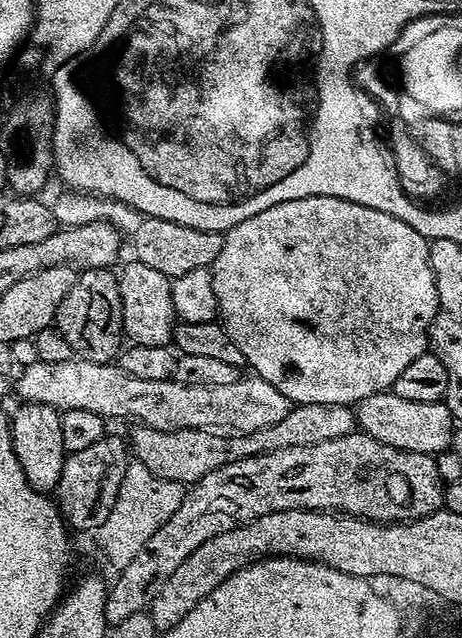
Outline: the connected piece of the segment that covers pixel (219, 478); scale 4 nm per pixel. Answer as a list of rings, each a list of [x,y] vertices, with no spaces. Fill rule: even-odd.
[[[355,430],[344,438],[332,438],[332,442],[316,442],[312,446],[288,446],[284,450],[261,452],[259,456],[249,456],[220,466],[204,478],[186,488],[186,497],[176,506],[176,514],[140,546],[136,558],[128,566],[117,569],[114,585],[109,585],[106,594],[106,619],[117,622],[137,612],[146,612],[158,588],[172,578],[176,566],[196,550],[208,538],[260,518],[264,514],[313,508],[329,510],[347,516],[360,516],[375,522],[405,522],[418,520],[439,511],[444,504],[444,480],[438,477],[435,457],[425,452],[405,452],[396,446],[388,446],[367,432]]]

